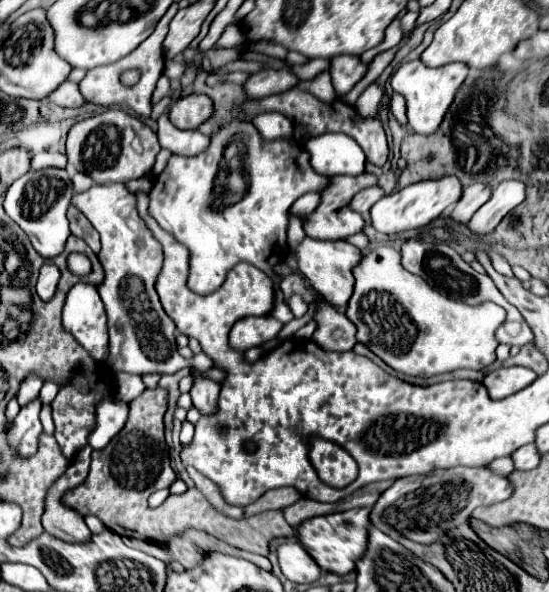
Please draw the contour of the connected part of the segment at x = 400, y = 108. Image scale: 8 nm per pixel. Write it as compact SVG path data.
M394 92L394 97L392 96L393 101L393 115L399 121L400 124L407 124L406 116L406 101L404 97L396 92Z

